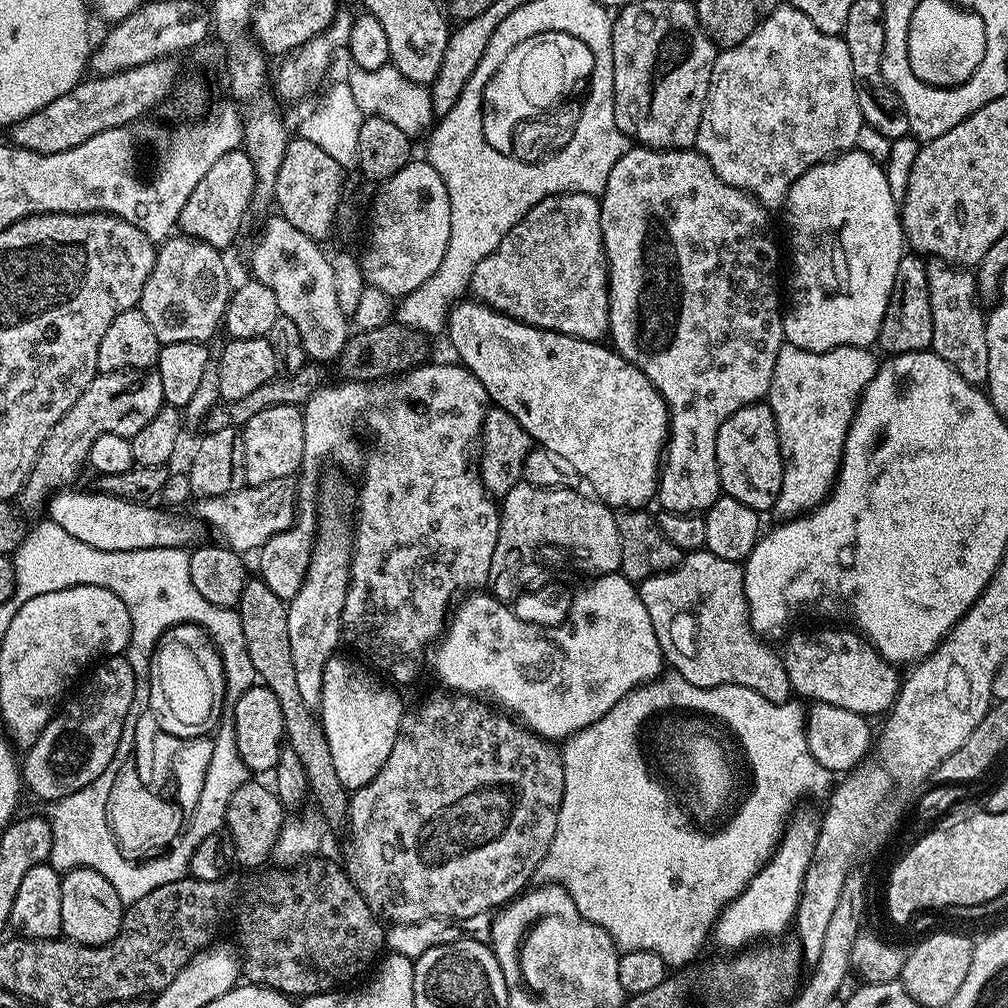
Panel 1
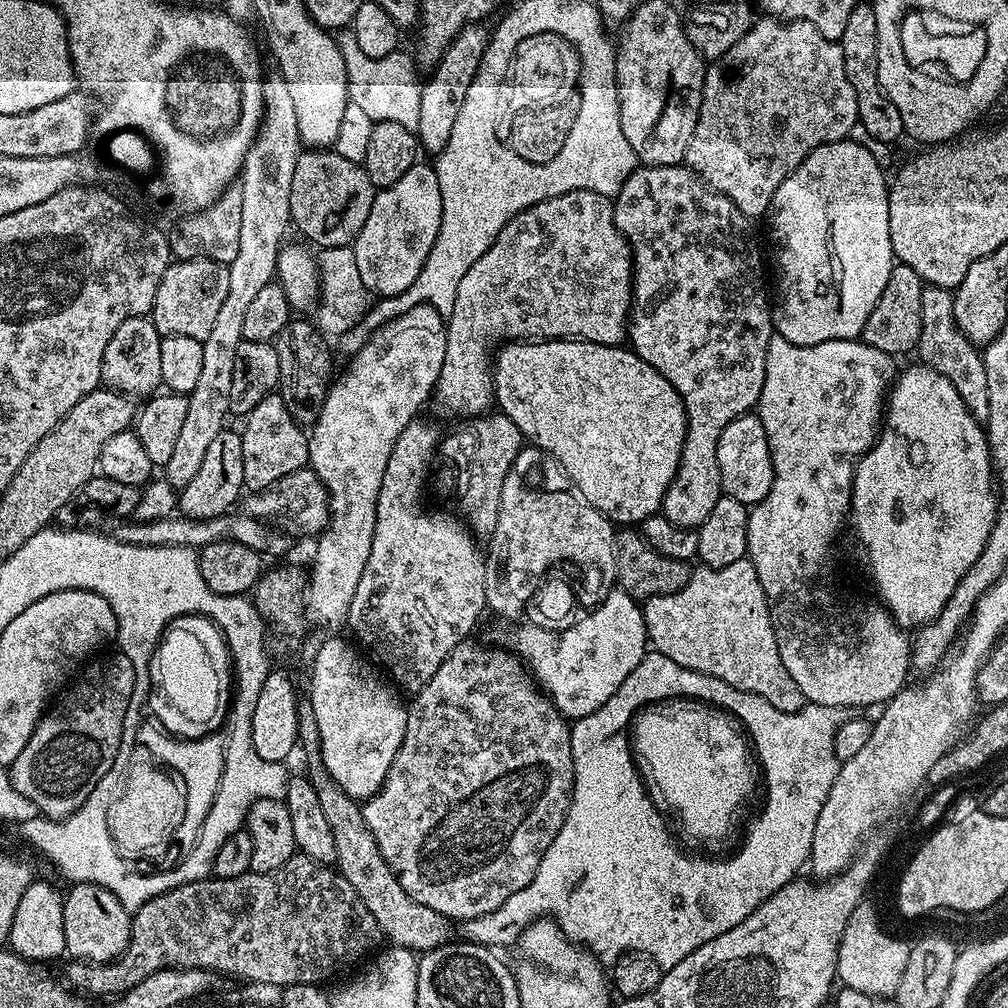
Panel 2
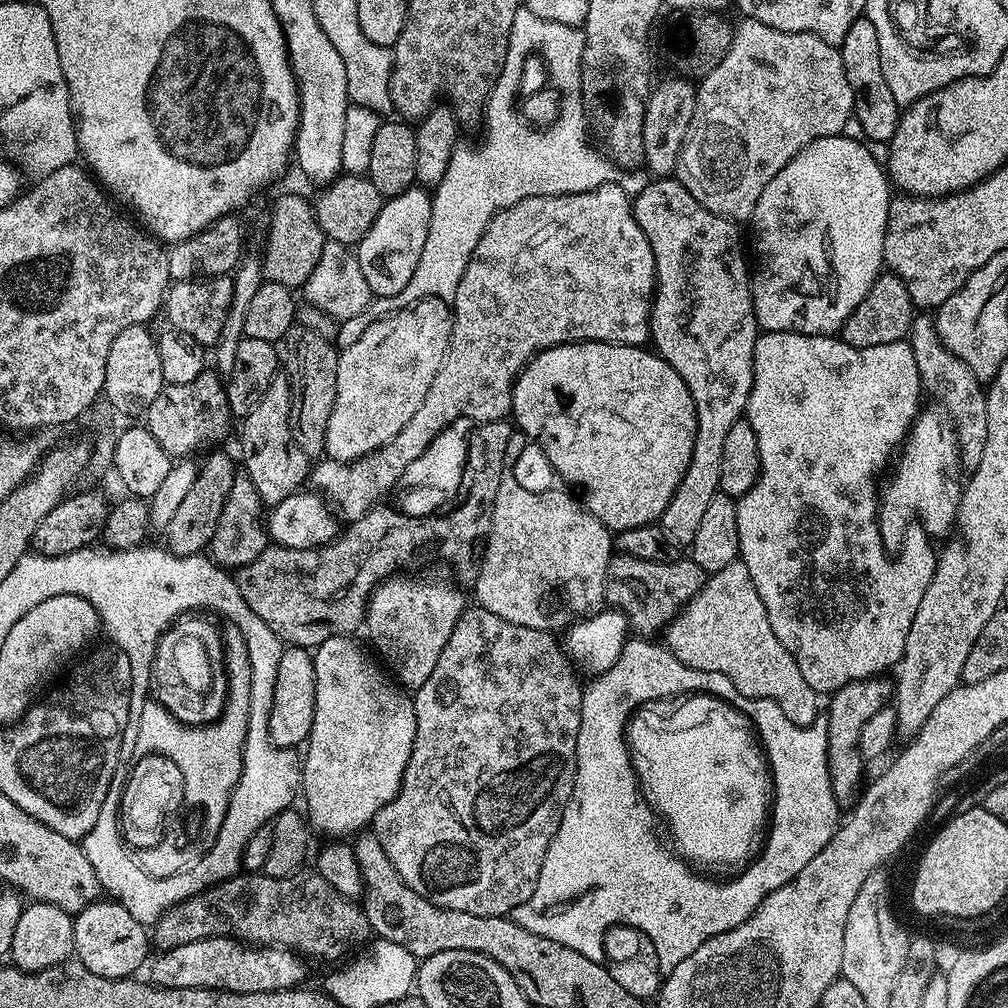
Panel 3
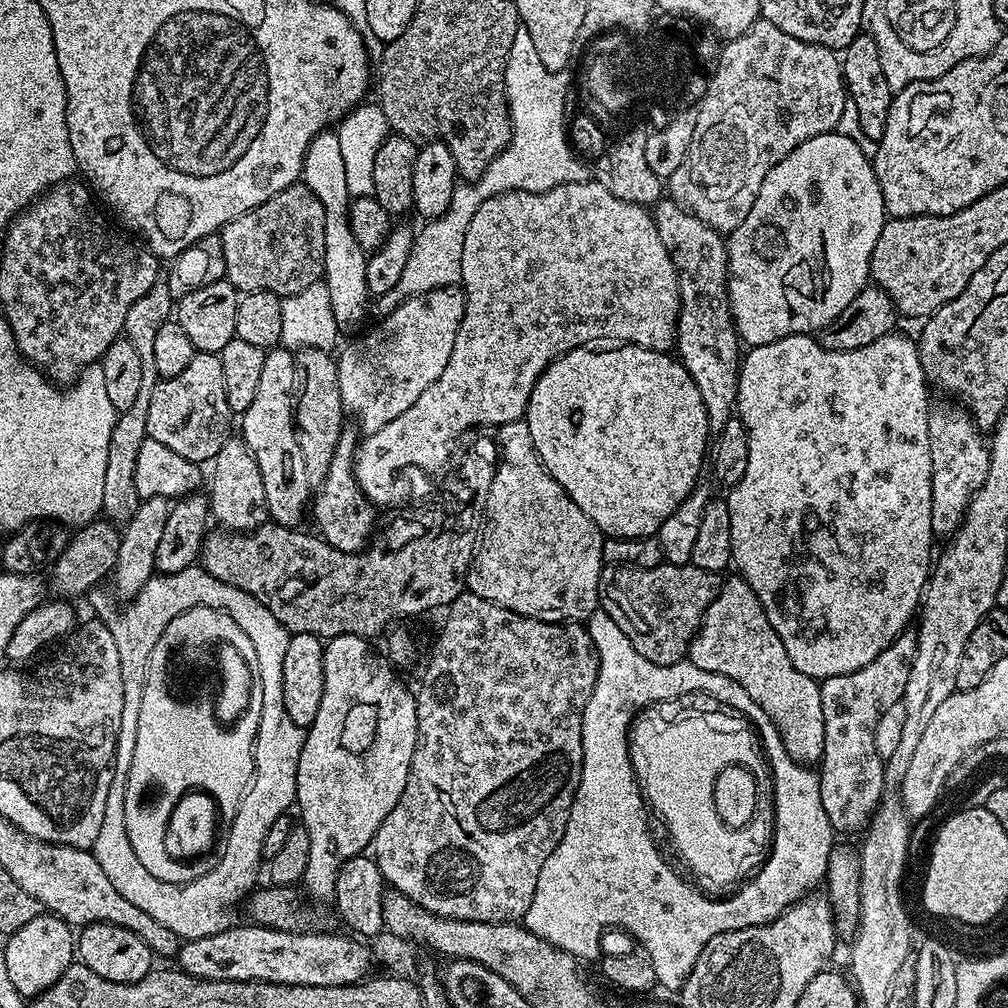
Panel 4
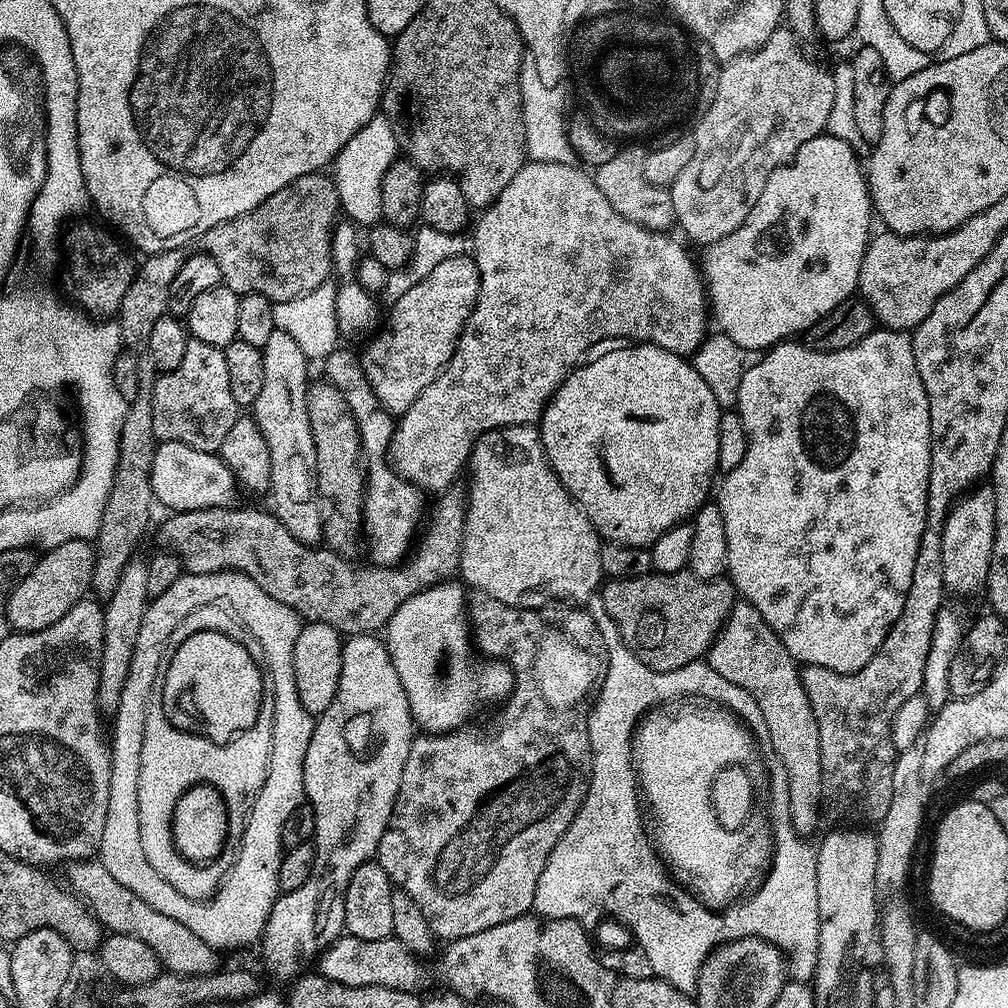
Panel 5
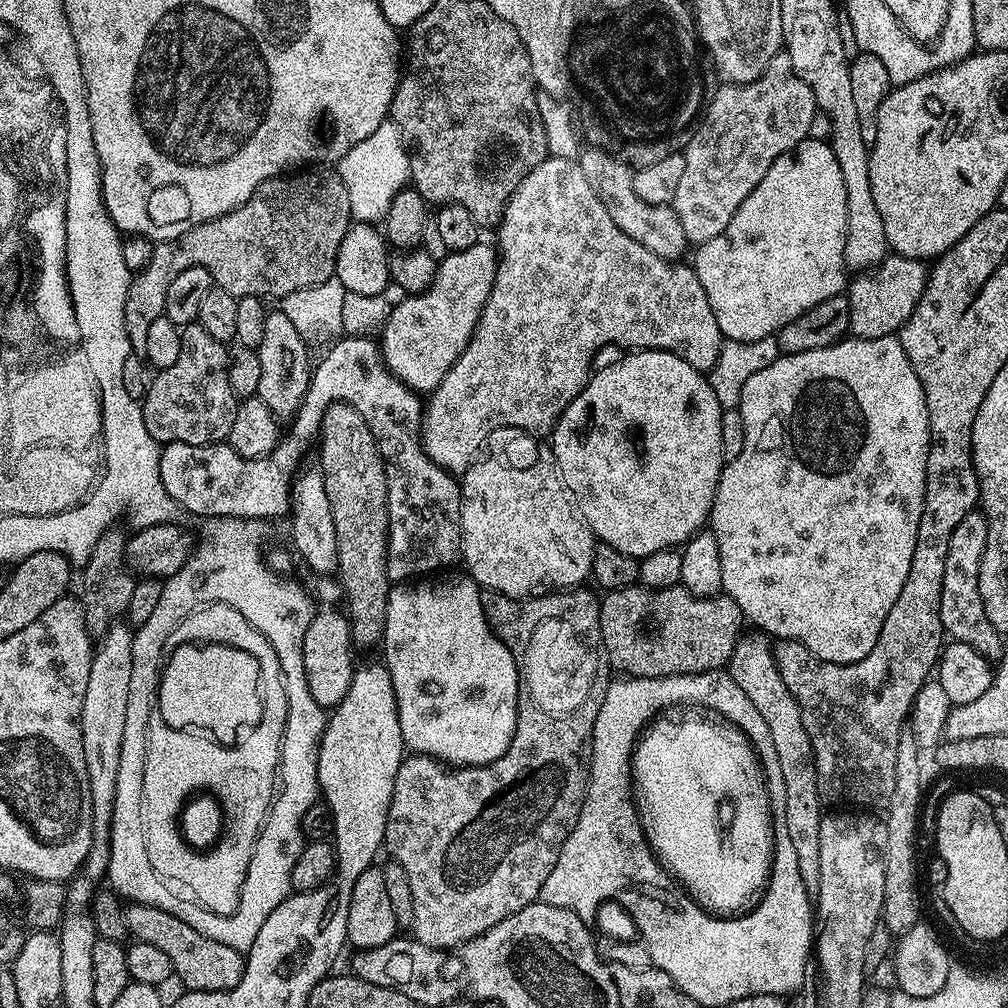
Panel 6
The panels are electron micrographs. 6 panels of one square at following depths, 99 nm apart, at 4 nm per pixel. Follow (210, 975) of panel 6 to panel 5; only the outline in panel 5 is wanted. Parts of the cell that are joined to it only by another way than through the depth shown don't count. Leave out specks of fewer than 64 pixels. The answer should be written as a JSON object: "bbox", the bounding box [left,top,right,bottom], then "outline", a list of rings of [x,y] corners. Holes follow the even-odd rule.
{"bbox":[66,859,221,976],"outline":[[[99,859],[77,860],[67,865],[66,871],[67,887],[92,909],[109,933],[126,934],[130,938],[139,938],[141,942],[146,942],[146,946],[150,946],[150,950],[158,954],[161,965],[167,971],[179,976],[205,976],[221,967],[220,960],[216,957],[219,956],[217,949],[202,942],[202,938],[198,938],[194,930],[182,926],[182,922],[169,918],[167,914],[154,910],[154,906],[142,902],[142,898],[126,890],[122,882],[114,882],[110,870],[106,870]]]}

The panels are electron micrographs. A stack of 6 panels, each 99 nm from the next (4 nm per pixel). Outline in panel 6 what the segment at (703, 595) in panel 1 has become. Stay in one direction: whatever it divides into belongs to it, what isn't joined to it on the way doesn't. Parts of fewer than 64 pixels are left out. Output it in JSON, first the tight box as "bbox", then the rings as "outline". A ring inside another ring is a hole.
{"bbox":[726,630,822,894],"outline":[[[759,630],[749,633],[749,636],[748,633],[741,635],[736,641],[734,654],[728,660],[726,671],[746,693],[746,698],[754,702],[758,714],[762,714],[766,727],[770,729],[774,754],[778,754],[778,766],[782,770],[782,782],[786,782],[786,834],[790,834],[802,882],[809,893],[814,894],[820,889],[822,870],[822,838],[818,838],[822,801],[818,790],[814,750],[810,746],[810,734],[806,734],[806,726],[802,726],[802,710],[798,710],[794,694],[790,694],[786,682],[782,682],[782,674],[778,674],[773,641]]]}

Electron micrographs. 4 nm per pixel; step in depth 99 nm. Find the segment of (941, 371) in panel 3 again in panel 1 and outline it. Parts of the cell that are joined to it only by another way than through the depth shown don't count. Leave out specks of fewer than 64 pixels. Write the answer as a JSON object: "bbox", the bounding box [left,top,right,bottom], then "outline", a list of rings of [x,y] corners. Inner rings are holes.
{"bbox":[926,258,990,386],"outline":[[[932,258],[926,263],[926,278],[930,286],[931,351],[936,352],[938,358],[950,362],[950,366],[954,366],[954,370],[958,370],[966,382],[977,386],[987,385],[990,350],[986,347],[986,312],[980,309],[975,271]]]}

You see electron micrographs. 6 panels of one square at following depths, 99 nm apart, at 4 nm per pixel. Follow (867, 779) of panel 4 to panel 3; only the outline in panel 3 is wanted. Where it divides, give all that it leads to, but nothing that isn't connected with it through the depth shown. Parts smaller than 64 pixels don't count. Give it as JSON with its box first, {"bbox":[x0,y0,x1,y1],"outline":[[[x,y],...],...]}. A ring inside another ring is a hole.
{"bbox":[827,675,893,802],"outline":[[[879,675],[871,676],[868,680],[852,682],[831,693],[829,700],[832,701],[829,704],[827,701],[828,769],[830,770],[830,786],[834,790],[837,801],[844,802],[848,799],[851,801],[861,791],[862,785],[865,783],[866,761],[863,754],[860,753],[862,726],[866,726],[866,722],[870,722],[870,718],[874,718],[874,714],[878,714],[878,710],[885,708],[893,699],[893,681],[884,679],[888,678]]]}

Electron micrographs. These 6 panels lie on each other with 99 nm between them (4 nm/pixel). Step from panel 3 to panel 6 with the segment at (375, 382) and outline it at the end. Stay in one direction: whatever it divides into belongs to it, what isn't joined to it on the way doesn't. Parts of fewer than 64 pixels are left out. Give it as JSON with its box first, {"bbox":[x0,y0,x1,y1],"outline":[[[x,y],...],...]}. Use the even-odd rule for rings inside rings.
{"bbox":[378,242,497,394],"outline":[[[487,242],[470,246],[470,250],[449,252],[437,263],[436,277],[426,291],[408,294],[400,305],[393,307],[378,336],[380,352],[389,372],[413,392],[431,394],[454,366],[452,324],[456,324],[456,318],[472,318],[472,312],[482,314],[494,286],[497,259],[497,249]]]}

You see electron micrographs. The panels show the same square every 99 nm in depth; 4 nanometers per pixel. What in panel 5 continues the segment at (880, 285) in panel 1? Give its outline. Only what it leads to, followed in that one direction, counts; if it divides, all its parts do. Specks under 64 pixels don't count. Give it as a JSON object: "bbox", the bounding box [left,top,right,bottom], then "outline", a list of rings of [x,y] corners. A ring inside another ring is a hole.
{"bbox":[702,134,874,352],"outline":[[[821,134],[810,138],[810,142],[802,145],[788,163],[776,168],[774,174],[766,178],[766,186],[762,186],[762,194],[758,197],[758,202],[754,202],[754,210],[746,214],[746,222],[742,222],[742,226],[738,226],[734,234],[726,234],[726,238],[707,245],[703,249],[702,278],[706,283],[706,300],[710,305],[711,315],[713,317],[716,315],[716,328],[728,335],[738,346],[748,347],[756,352],[767,350],[772,345],[787,341],[789,338],[799,337],[810,326],[814,326],[814,322],[833,312],[842,302],[853,299],[857,291],[856,283],[864,251],[868,248],[870,233],[873,231],[872,220],[874,224],[872,196],[868,193],[868,178],[862,167],[861,157],[857,156],[846,141],[842,141],[835,134]]]}

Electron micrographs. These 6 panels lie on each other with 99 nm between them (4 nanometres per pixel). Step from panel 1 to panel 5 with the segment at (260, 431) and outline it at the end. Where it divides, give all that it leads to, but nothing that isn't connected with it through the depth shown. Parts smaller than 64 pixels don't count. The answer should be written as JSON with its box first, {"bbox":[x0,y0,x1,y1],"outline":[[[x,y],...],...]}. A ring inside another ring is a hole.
{"bbox":[250,328,324,546],"outline":[[[276,328],[262,349],[262,391],[252,403],[250,412],[262,430],[266,446],[270,446],[270,511],[278,518],[278,522],[282,522],[282,526],[286,526],[286,530],[290,530],[290,534],[294,534],[294,538],[298,538],[298,542],[316,546],[324,539],[324,523],[320,509],[320,491],[316,489],[316,451],[308,413],[308,366],[310,360],[304,356],[298,342],[290,334]]]}

